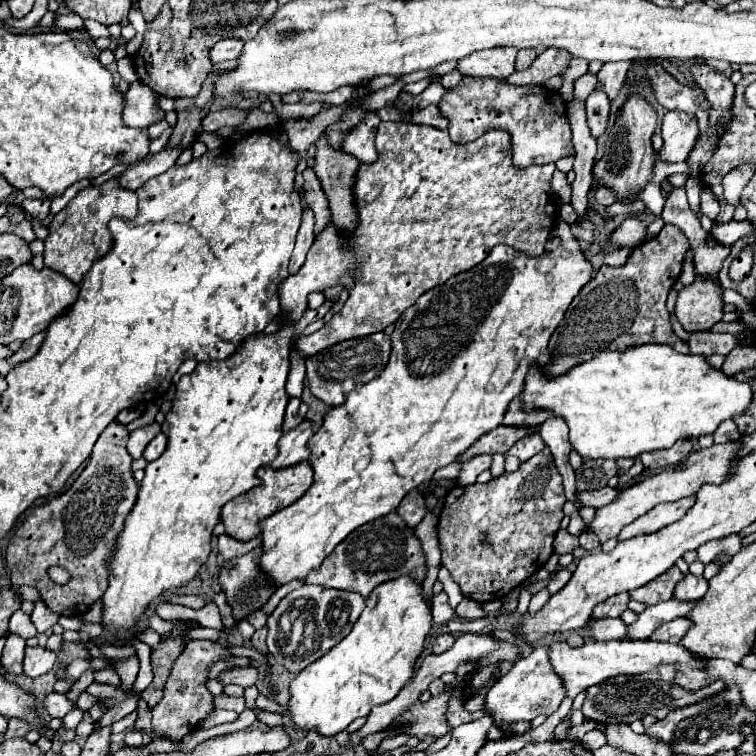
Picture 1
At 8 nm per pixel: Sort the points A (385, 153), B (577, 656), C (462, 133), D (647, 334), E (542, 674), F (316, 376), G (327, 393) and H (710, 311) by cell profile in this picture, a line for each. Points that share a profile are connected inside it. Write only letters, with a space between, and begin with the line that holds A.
A
B
C
D
E
F G
H

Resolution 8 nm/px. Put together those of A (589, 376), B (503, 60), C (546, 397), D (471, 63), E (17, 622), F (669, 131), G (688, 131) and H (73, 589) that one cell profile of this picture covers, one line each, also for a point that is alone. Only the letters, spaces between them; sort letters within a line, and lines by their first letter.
A C
B D
E
F G
H

